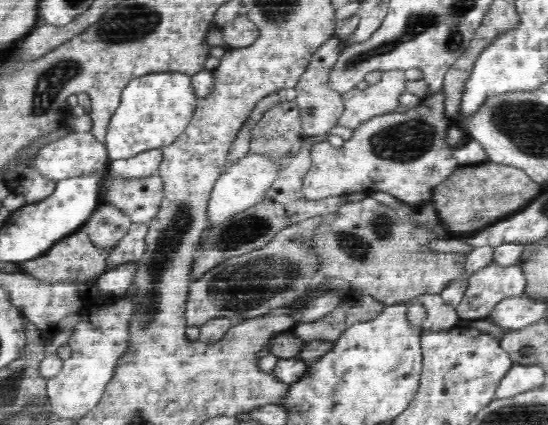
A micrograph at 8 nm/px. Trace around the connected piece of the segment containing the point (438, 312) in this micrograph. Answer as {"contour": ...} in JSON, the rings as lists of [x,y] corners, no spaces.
{"contour":[[[421,294],[415,299],[427,310],[427,319],[421,326],[421,330],[441,332],[454,328],[460,321],[456,308],[451,307],[439,294]]]}

